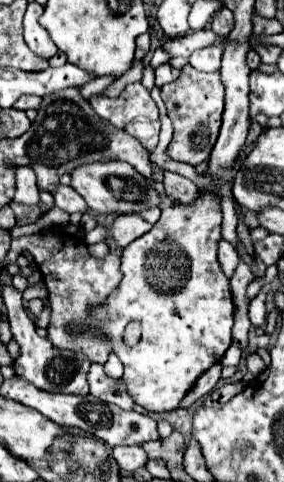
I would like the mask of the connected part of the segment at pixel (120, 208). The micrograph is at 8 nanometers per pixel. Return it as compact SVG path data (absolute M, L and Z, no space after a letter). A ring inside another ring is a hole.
M96 161L96 163L90 163L90 165L82 165L78 167L74 173L72 173L72 187L86 199L88 207L96 213L142 213L142 211L148 211L150 207L158 207L160 205L160 193L152 187L152 183L148 179L144 179L130 163L124 163L124 161ZM108 177L124 177L124 179L132 179L136 181L138 185L144 185L148 189L148 195L144 201L138 201L138 203L128 203L128 201L120 201L112 195L110 187L108 187Z

